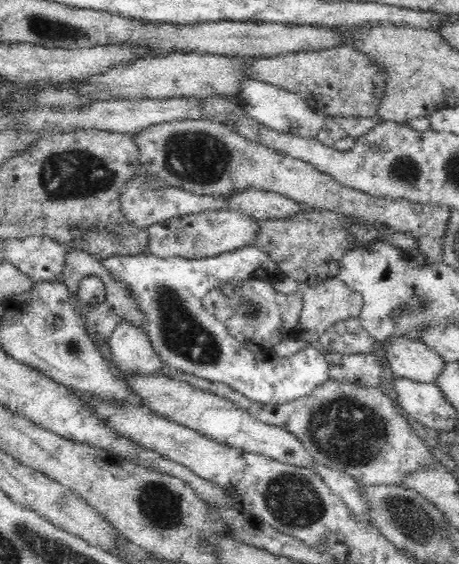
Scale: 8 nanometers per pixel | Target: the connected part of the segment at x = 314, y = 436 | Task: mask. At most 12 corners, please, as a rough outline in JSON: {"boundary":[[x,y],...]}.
{"boundary":[[158,372],[282,426],[362,485],[435,461],[380,388],[330,378],[282,405]]}

